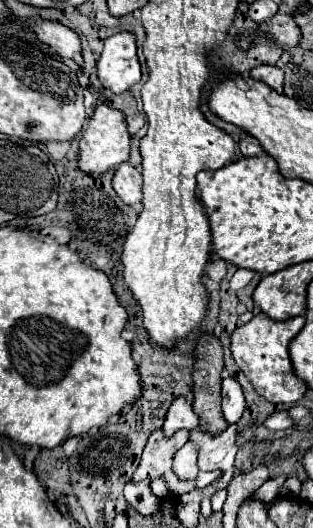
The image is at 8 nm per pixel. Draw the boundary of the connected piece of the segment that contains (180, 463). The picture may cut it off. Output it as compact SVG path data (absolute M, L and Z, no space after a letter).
M188 441L180 451L174 455L174 471L180 479L194 479L196 475L196 455L198 455L198 445Z

